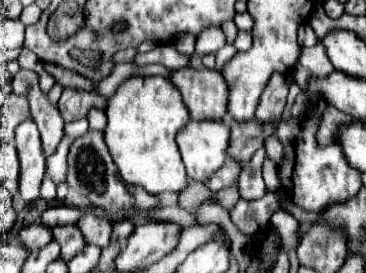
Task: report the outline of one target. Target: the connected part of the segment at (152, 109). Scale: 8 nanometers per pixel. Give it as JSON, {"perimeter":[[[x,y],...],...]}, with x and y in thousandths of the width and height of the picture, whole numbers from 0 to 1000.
{"perimeter":[[[352,282],[325,311],[292,392],[287,516],[325,612],[331,648],[352,678],[380,678],[413,714],[445,700],[489,707],[511,685],[511,634],[495,590],[478,495],[516,451],[516,407],[489,326],[451,282]]]}

